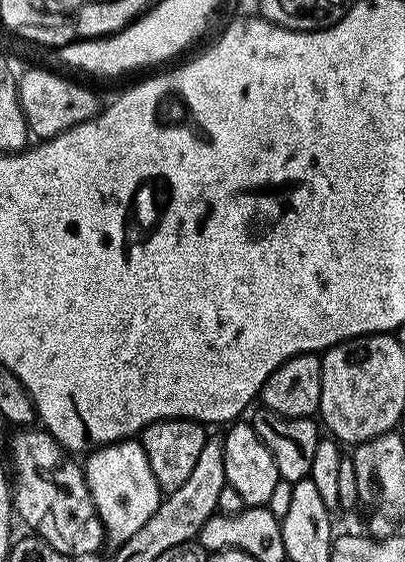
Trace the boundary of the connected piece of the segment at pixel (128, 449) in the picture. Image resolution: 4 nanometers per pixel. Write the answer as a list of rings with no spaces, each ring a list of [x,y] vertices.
[[[126,440],[112,442],[109,446],[98,446],[86,458],[89,459],[84,459],[83,462],[85,479],[89,485],[91,500],[95,504],[97,515],[105,525],[106,539],[113,544],[131,540],[131,536],[135,536],[135,532],[139,532],[139,528],[143,528],[143,524],[147,524],[147,520],[155,516],[163,497],[161,485],[155,480],[155,472],[151,472],[151,460],[147,460],[147,452],[141,447],[140,441]]]

